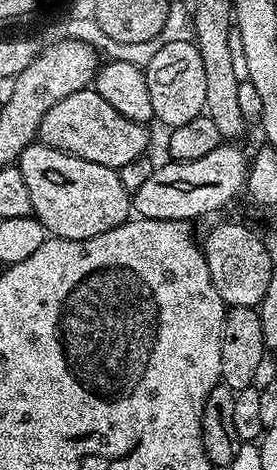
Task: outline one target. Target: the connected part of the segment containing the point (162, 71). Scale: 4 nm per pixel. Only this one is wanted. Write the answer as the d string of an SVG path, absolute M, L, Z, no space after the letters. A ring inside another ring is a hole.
M185 41L163 45L145 71L149 98L153 101L155 120L158 123L167 124L168 129L173 129L181 126L181 122L189 122L189 118L205 108L205 90L202 86L205 82L204 63L196 43Z

